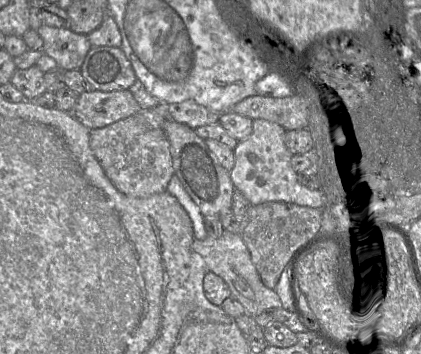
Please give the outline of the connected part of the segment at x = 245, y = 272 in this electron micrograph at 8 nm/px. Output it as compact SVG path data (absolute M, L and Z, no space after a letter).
M224 230L219 237L207 236L203 240L195 239L192 248L203 258L208 271L220 276L227 283L231 291L230 296L233 296L244 306L247 314L254 317L267 309L282 307L282 301L276 291L263 283L240 234Z

